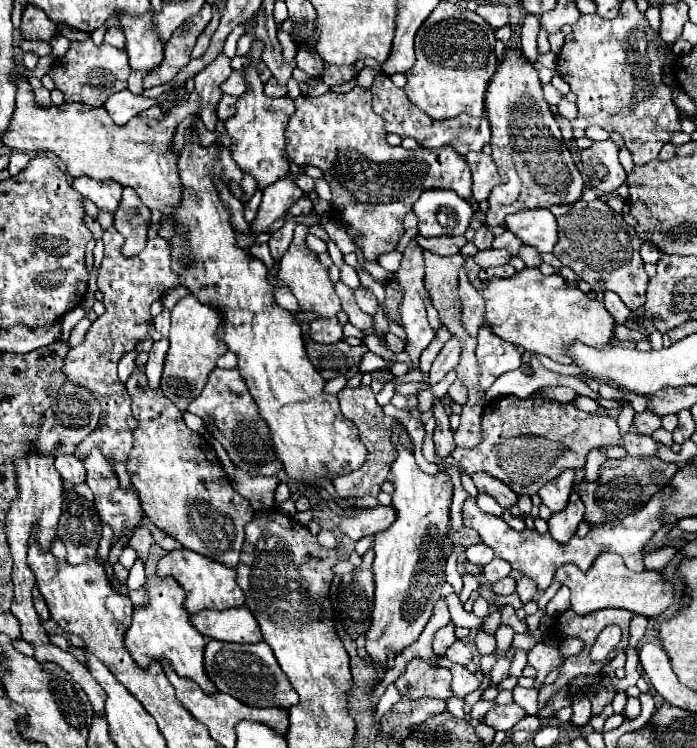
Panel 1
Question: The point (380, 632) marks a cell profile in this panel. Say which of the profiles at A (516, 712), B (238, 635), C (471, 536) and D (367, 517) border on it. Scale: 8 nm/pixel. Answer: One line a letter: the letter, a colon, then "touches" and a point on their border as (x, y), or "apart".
A: apart
B: apart
C: touches (447, 537)
D: touches (390, 524)

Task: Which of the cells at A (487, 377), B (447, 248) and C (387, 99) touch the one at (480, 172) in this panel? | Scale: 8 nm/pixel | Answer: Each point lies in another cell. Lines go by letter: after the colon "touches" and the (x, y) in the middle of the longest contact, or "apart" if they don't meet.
A: apart
B: apart
C: touches (474, 151)

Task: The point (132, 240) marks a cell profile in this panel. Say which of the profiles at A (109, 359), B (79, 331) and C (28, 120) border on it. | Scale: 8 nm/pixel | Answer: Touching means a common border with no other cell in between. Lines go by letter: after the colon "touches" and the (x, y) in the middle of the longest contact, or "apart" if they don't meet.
A: touches (123, 243)
B: apart
C: touches (141, 201)

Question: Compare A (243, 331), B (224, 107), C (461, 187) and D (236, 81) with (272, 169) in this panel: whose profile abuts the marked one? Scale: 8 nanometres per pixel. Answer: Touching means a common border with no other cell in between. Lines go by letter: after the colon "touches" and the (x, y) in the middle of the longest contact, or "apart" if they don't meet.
A: touches (235, 161)
B: touches (234, 111)
C: touches (286, 127)
D: touches (246, 83)

